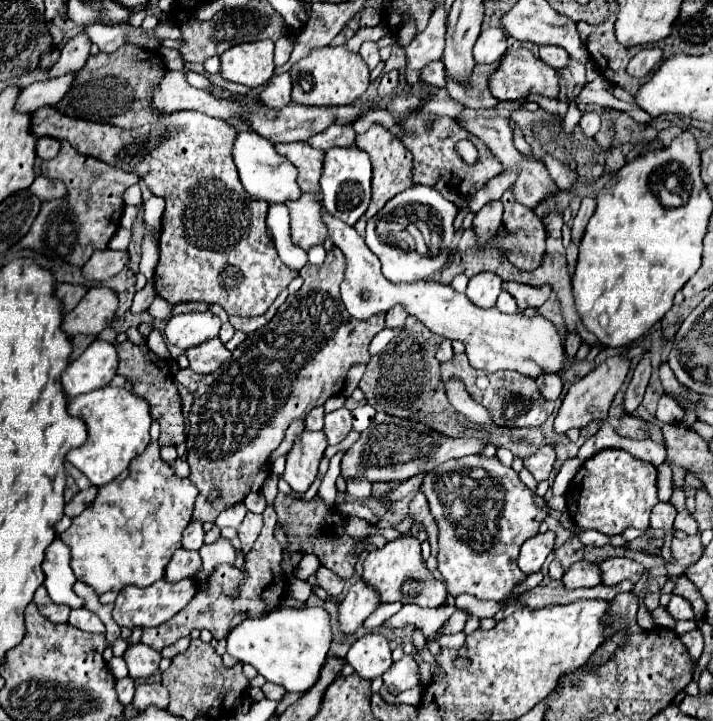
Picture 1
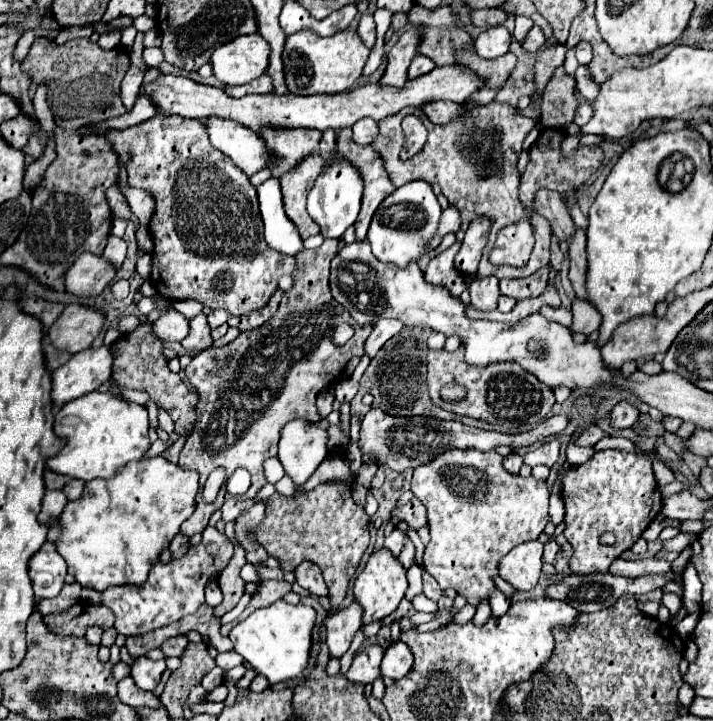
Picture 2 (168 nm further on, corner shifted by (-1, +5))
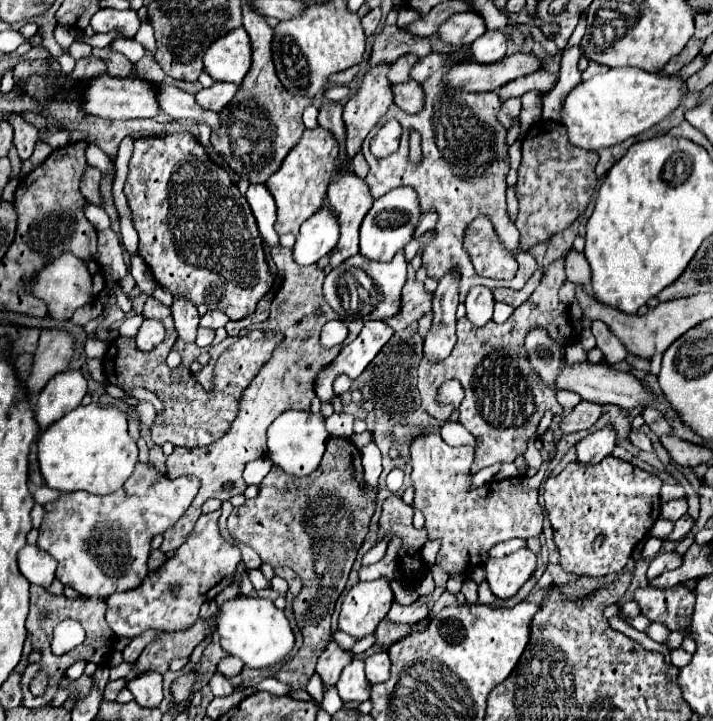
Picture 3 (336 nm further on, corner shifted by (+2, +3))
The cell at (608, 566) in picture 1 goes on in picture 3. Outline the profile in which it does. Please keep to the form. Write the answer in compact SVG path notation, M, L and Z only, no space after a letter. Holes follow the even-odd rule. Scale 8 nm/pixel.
M659 553L659 555L655 555L653 561L649 563L649 569L647 569L647 581L663 575L665 571L681 567L681 563L683 563L683 557L677 555L677 553Z

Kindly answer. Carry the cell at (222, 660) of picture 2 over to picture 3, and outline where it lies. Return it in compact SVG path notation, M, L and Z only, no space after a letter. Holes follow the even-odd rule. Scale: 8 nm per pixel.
M215 673L215 675L211 677L209 687L211 687L211 691L213 691L215 697L227 697L227 695L233 693L231 683L229 683L229 681L225 679L225 675L221 675L221 673Z

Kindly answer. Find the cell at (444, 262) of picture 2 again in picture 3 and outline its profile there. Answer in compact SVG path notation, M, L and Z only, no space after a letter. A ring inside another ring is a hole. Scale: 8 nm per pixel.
M407 281L401 291L401 307L393 317L383 319L389 327L395 331L401 331L407 327L407 323L417 321L423 313L431 311L431 297L421 281Z

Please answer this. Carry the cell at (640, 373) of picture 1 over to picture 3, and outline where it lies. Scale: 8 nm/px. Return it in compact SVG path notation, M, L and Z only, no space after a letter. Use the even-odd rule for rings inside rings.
M605 427L597 433L587 435L577 443L577 463L581 465L597 465L607 455L611 455L615 447L615 431L613 427Z

